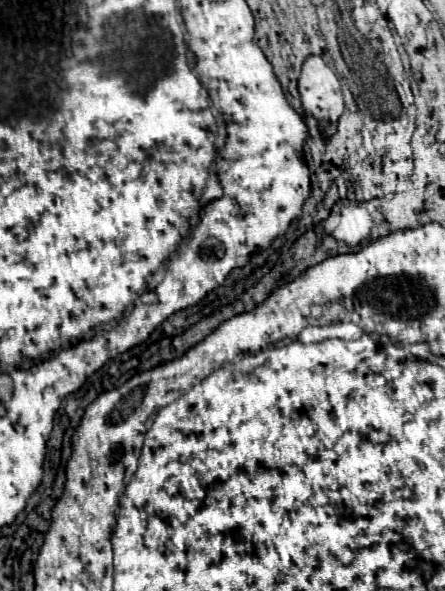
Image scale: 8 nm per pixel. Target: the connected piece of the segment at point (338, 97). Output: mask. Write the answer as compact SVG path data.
M308 56L304 60L298 90L304 112L320 120L324 136L332 136L336 132L336 120L344 112L344 100L340 82L322 56Z

